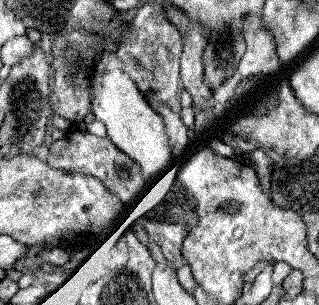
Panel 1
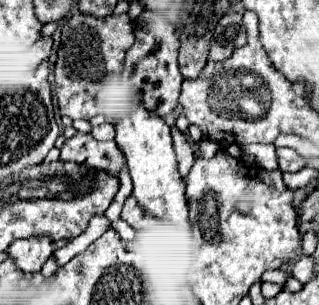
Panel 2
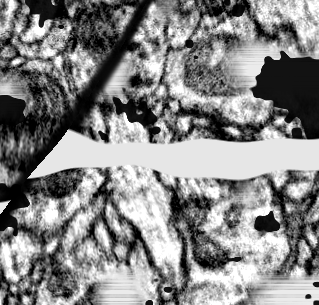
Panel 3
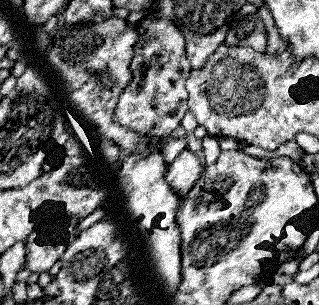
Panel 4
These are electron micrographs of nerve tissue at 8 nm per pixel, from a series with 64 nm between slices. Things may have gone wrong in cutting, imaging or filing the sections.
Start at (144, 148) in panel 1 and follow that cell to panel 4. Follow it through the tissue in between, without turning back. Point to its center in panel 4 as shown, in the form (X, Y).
(137, 197)

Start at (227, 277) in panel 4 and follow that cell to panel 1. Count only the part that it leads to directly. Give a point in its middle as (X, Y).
(238, 227)

